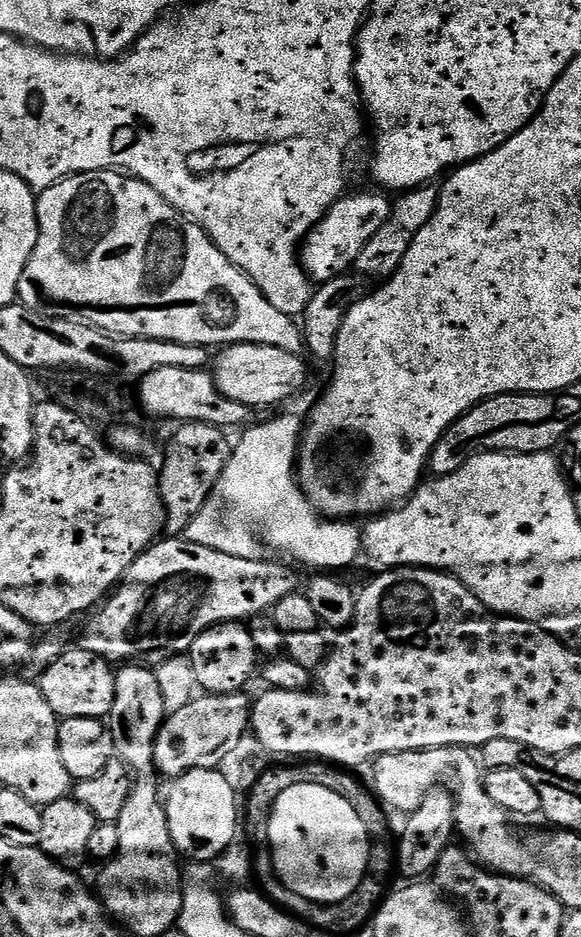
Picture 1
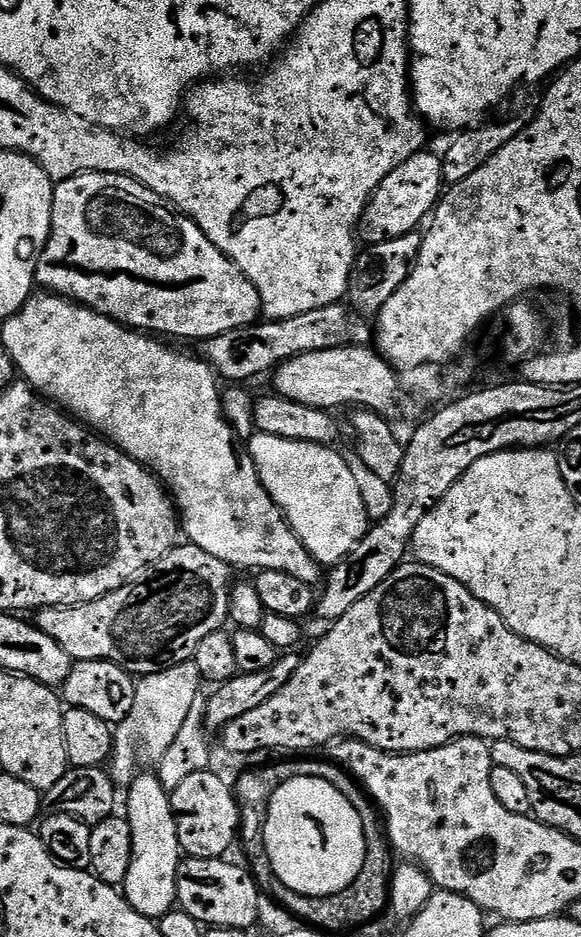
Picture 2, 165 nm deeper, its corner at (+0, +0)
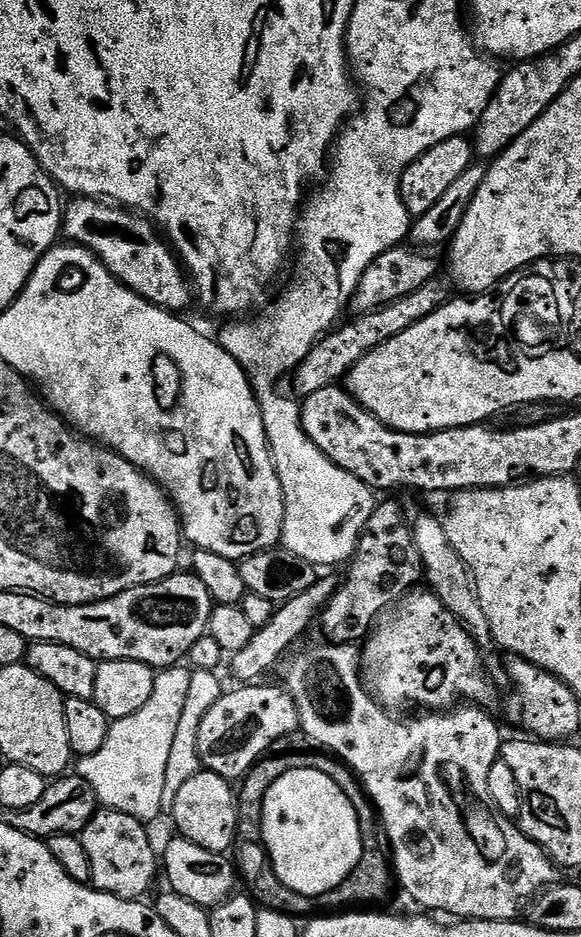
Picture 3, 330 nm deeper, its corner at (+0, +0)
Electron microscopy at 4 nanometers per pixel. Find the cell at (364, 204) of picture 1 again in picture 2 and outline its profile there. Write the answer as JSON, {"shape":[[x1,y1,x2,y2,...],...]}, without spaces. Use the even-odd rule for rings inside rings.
{"shape":[[429,150,414,152,402,166,390,170,372,196,372,202,366,206,364,218,360,221,358,236,365,245,378,242,390,242,402,238,402,234,417,231,431,217,440,197,445,191,444,161]]}

